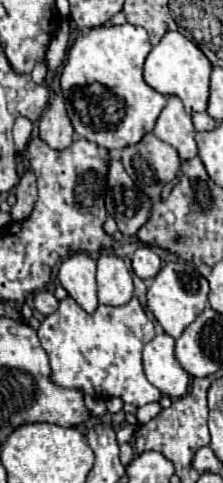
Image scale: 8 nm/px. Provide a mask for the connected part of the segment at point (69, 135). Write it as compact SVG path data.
M60 95L52 97L46 111L40 117L40 139L52 149L66 149L74 141L74 129L66 115L64 99Z

